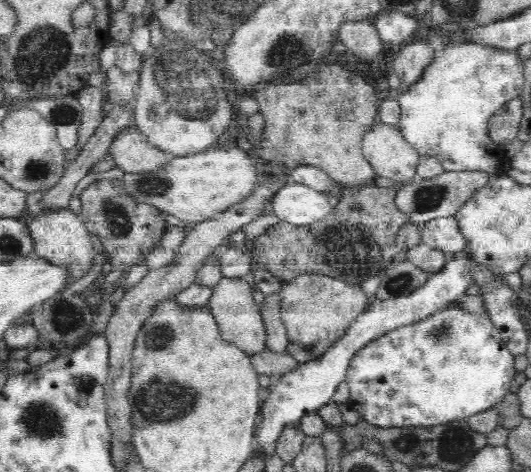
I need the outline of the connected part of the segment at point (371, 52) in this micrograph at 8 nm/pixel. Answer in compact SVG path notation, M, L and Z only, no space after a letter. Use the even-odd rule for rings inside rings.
M371 19L342 24L338 40L359 60L367 63L378 59L387 47Z

